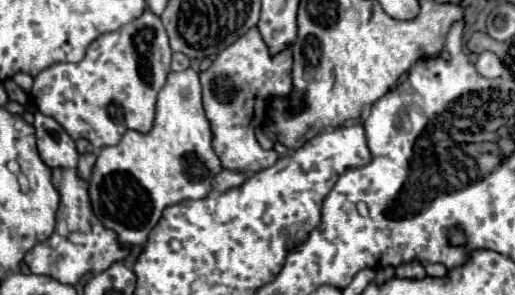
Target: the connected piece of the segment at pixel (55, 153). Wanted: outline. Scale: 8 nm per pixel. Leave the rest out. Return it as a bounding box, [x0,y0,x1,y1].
[34,113,78,167]

